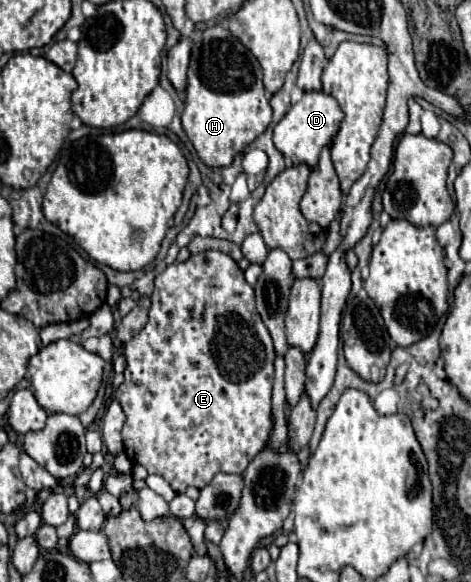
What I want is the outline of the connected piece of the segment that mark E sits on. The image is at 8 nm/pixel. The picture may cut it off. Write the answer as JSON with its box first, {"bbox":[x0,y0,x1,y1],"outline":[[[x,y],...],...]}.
{"bbox":[115,251,273,493],"outline":[[[203,251],[197,255],[191,255],[185,263],[173,263],[169,265],[161,275],[155,279],[155,291],[151,297],[151,311],[147,325],[133,337],[129,343],[125,343],[125,357],[127,357],[127,369],[125,369],[125,381],[119,385],[115,399],[121,403],[127,421],[123,427],[123,443],[125,443],[125,455],[131,457],[133,463],[143,465],[149,475],[161,475],[165,481],[171,483],[171,487],[177,493],[183,493],[187,487],[203,489],[217,473],[243,473],[253,461],[253,457],[267,445],[269,435],[273,431],[273,417],[271,417],[271,385],[273,385],[273,341],[263,325],[259,313],[255,311],[255,293],[253,287],[247,285],[243,271],[239,265],[221,251]]]}

